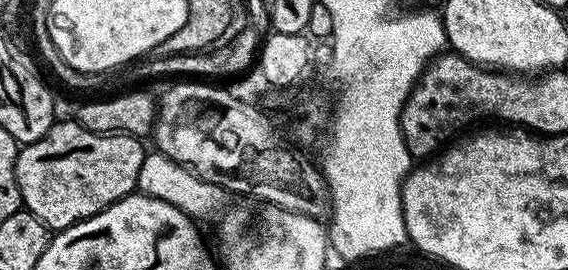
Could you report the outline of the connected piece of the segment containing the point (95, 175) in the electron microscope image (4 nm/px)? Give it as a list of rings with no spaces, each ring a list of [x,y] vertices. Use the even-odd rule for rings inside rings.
[[[78,121],[71,122],[53,122],[52,128],[43,137],[23,144],[16,153],[16,184],[20,190],[20,202],[53,232],[89,219],[124,196],[133,194],[137,190],[139,169],[146,154],[146,147],[135,135],[88,131]]]

